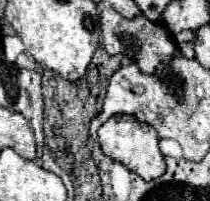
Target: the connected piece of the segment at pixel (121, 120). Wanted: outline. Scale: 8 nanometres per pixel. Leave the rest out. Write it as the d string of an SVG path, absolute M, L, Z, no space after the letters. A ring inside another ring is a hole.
M113 115L99 127L97 133L99 133L99 145L101 145L103 153L107 157L111 157L113 161L123 163L129 171L137 173L145 181L153 181L165 173L167 167L165 167L165 159L159 151L159 137L151 125L137 121L133 115Z

